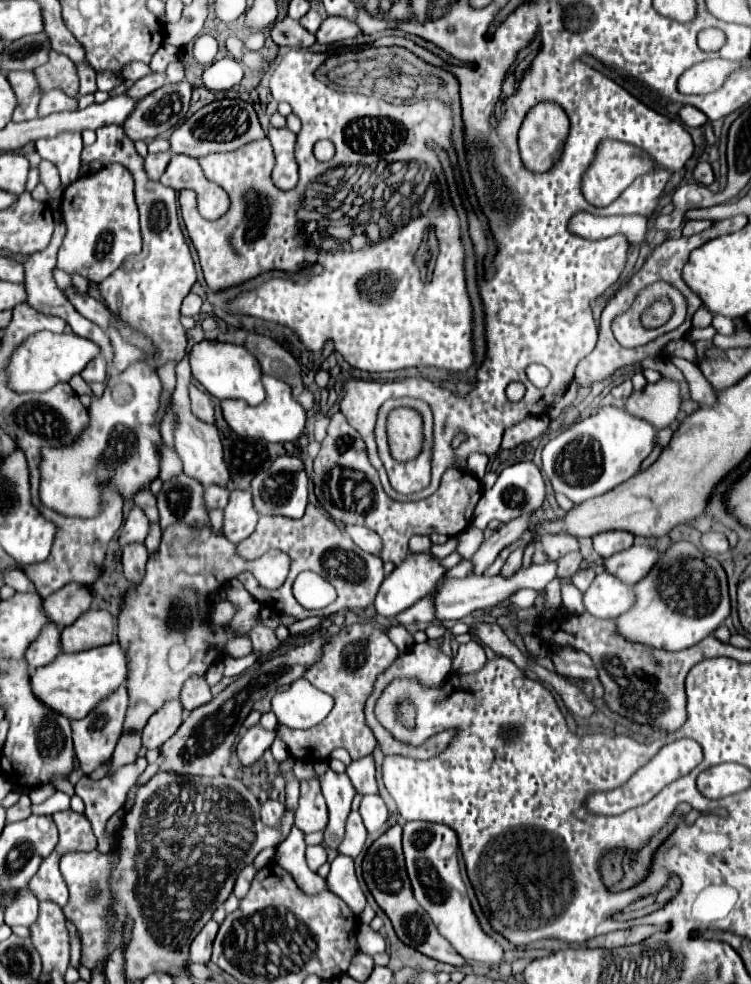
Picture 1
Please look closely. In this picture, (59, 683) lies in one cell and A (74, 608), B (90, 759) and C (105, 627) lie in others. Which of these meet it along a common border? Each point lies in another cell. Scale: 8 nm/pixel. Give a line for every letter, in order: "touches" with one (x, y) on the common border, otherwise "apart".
A: apart
B: touches (100, 703)
C: touches (89, 648)

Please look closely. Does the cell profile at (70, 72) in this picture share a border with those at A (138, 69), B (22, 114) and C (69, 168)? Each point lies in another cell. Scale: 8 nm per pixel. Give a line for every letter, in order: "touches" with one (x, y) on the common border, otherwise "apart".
A: apart
B: touches (37, 81)
C: apart

